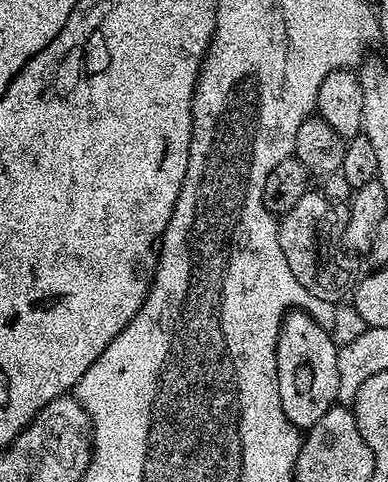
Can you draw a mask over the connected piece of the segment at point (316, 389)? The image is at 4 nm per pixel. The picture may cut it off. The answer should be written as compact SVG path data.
M292 309L283 316L283 324L279 330L277 341L277 377L279 378L279 396L281 409L285 409L285 417L294 427L309 429L325 417L331 407L336 406L338 400L338 369L337 359L339 347L331 340L332 332L326 327L317 325L315 321L303 311Z

